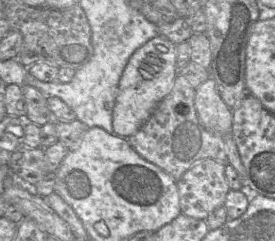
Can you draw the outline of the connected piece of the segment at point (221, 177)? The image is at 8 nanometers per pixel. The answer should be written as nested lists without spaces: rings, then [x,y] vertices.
[[[209,158],[198,161],[177,180],[177,189],[181,214],[197,220],[206,220],[212,211],[224,205],[230,190],[225,165]]]

